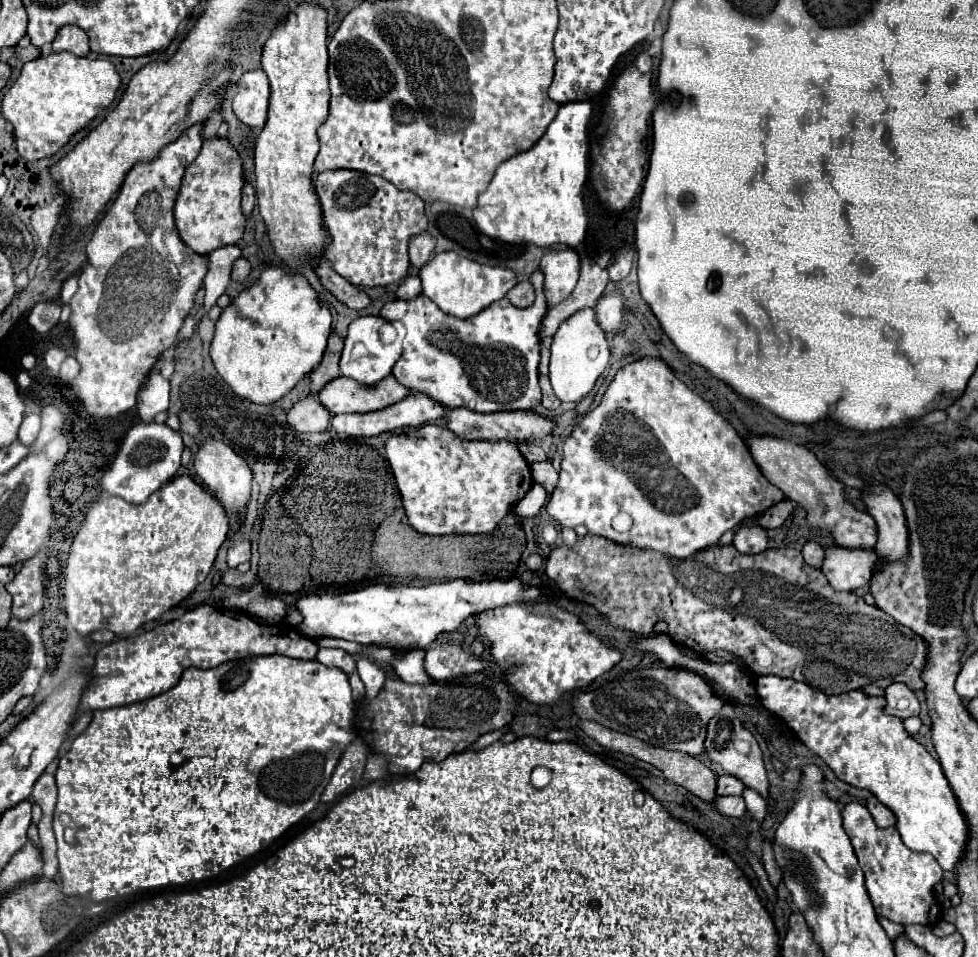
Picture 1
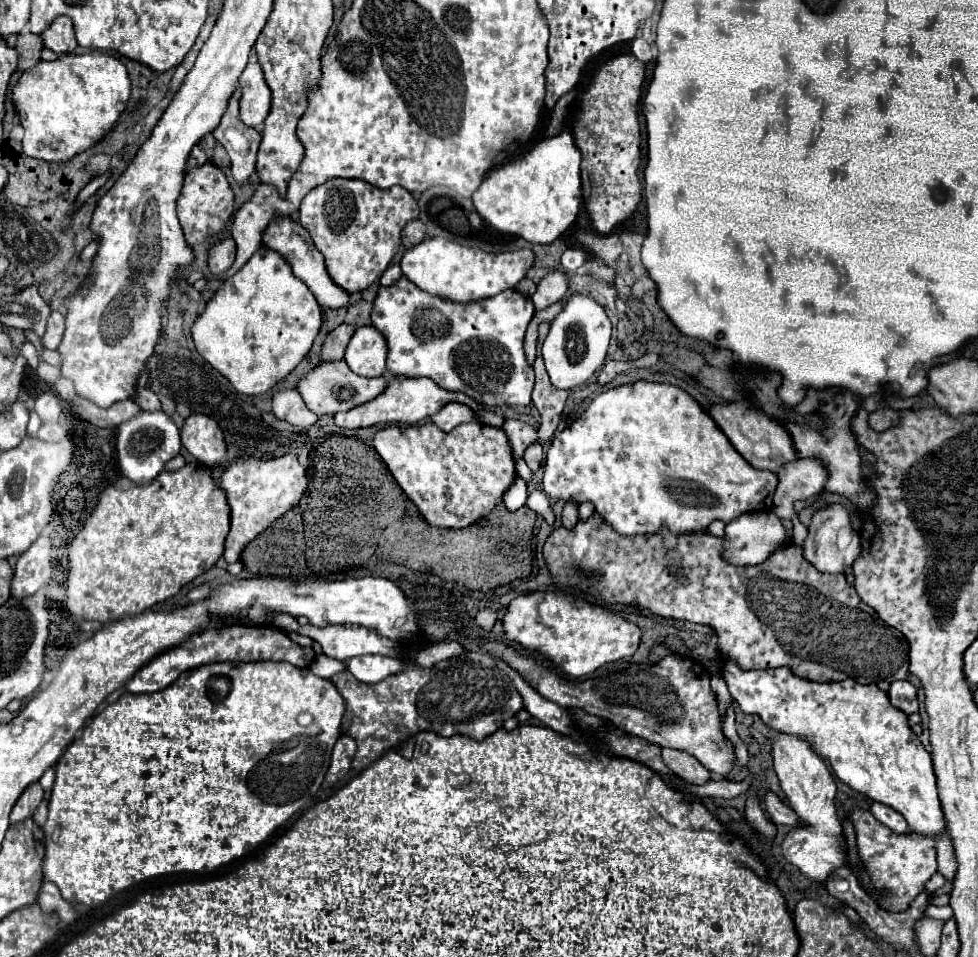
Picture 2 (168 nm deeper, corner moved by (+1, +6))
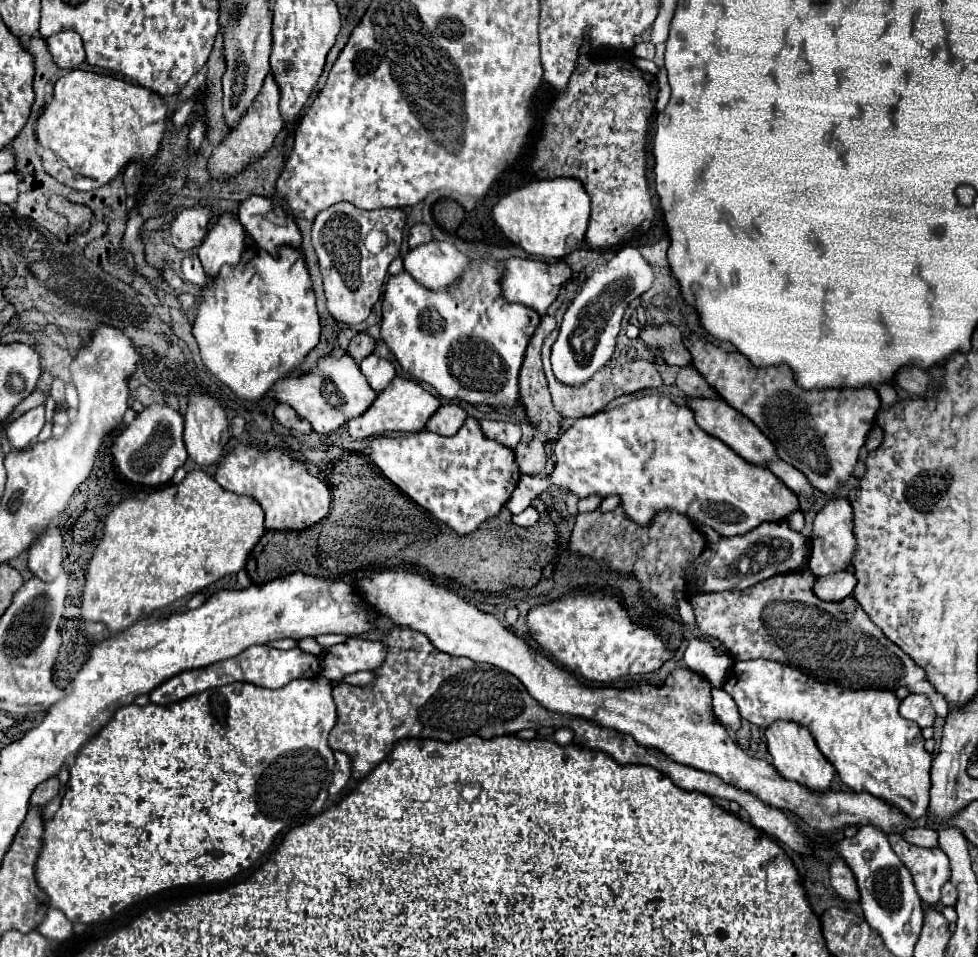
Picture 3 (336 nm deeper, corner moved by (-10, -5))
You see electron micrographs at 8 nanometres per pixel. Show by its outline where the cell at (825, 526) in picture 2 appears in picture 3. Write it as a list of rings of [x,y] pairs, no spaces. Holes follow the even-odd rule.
[[[834,497],[830,499],[814,519],[814,531],[812,531],[812,555],[808,561],[810,571],[820,577],[820,575],[830,575],[836,571],[844,571],[850,565],[852,553],[856,553],[856,539],[852,533],[852,507],[844,497]]]

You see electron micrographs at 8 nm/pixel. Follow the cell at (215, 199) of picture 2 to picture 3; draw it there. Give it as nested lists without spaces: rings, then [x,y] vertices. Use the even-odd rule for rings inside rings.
[[[192,207],[184,209],[170,225],[172,245],[180,251],[196,249],[206,237],[212,223],[212,213],[208,207]]]

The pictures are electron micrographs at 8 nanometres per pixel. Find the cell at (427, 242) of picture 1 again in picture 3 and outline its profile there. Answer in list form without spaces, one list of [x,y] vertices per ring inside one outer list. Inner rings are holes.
[[[416,223],[416,225],[410,227],[410,231],[408,231],[408,245],[410,245],[410,249],[414,249],[414,247],[418,247],[422,243],[428,243],[428,241],[432,241],[432,231],[428,229],[428,225]]]

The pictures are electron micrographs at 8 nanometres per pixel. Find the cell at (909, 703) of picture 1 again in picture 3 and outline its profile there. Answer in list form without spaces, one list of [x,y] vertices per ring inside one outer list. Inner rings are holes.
[[[912,693],[900,703],[900,715],[918,723],[922,729],[932,727],[934,719],[936,719],[930,699],[926,695],[912,695]]]

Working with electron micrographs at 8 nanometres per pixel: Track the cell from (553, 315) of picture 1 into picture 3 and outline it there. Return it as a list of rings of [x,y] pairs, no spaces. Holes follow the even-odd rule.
[[[550,315],[542,317],[536,333],[532,335],[532,341],[528,343],[528,349],[526,349],[526,355],[524,355],[524,365],[520,367],[520,405],[526,411],[526,419],[536,429],[534,431],[534,439],[538,439],[542,443],[548,443],[548,441],[558,439],[558,431],[562,429],[562,419],[564,419],[564,417],[560,417],[560,413],[552,405],[552,399],[550,399],[550,393],[548,393],[548,383],[546,383],[544,371],[542,371],[542,361],[540,361],[542,341],[554,329],[556,329],[556,319],[550,317]]]

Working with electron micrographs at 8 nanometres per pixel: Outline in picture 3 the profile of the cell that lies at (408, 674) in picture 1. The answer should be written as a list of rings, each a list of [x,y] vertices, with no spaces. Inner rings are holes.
[[[350,637],[342,645],[324,649],[322,675],[330,681],[340,681],[344,675],[358,671],[372,671],[380,667],[386,655],[386,647],[380,641],[364,641]]]

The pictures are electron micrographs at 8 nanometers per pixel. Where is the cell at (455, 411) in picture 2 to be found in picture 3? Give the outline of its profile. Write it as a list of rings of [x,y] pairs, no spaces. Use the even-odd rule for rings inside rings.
[[[444,403],[440,405],[440,411],[436,411],[432,419],[428,419],[426,429],[450,437],[464,425],[464,419],[466,419],[466,411],[462,407],[458,407],[456,403]]]

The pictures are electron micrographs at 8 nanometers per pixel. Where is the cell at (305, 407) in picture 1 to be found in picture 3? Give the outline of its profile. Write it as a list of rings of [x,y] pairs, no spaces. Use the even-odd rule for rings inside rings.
[[[280,403],[280,405],[274,407],[274,417],[276,417],[276,421],[278,421],[282,427],[286,427],[286,429],[296,429],[296,431],[300,431],[300,433],[310,433],[310,431],[312,431],[310,423],[304,421],[304,419],[300,419],[300,417],[296,415],[296,411],[294,411],[292,407],[284,405],[284,403]]]

